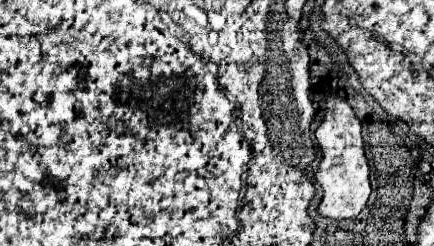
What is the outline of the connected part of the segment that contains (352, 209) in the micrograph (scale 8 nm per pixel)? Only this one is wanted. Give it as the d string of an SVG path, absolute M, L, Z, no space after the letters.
M339 96L327 98L327 114L325 120L319 124L315 136L323 150L323 160L319 172L315 174L315 180L323 188L323 200L317 212L333 220L355 218L365 208L367 198L371 194L369 164L365 158L363 138L361 138L361 122L345 100L341 100Z

